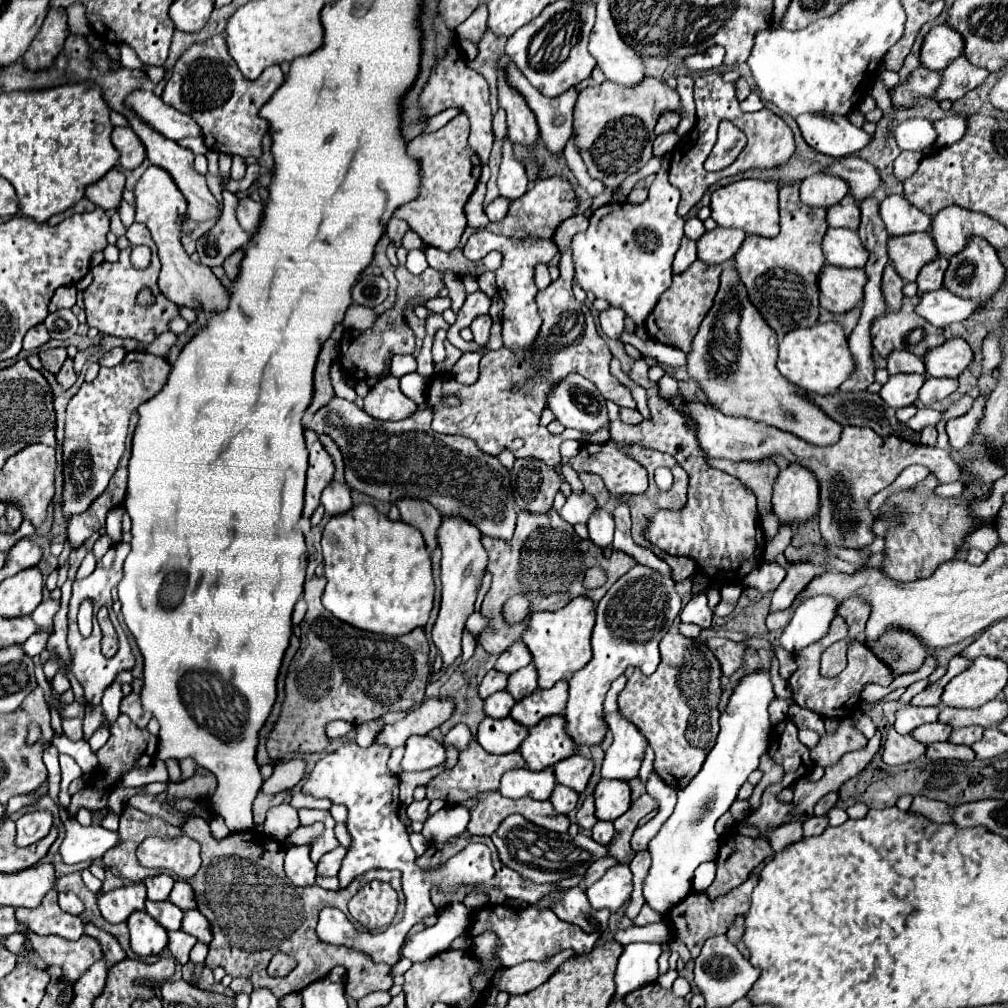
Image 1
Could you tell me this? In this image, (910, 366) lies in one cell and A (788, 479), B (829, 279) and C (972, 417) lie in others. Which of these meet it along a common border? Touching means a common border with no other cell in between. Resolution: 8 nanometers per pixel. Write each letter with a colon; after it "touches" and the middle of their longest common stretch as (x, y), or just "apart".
A: apart
B: apart
C: apart

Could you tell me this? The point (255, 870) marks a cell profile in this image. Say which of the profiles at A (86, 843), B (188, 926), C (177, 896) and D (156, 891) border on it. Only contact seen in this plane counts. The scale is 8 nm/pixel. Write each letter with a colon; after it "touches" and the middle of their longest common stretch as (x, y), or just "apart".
A: touches (113, 847)
B: touches (209, 925)
C: touches (195, 897)
D: touches (150, 876)

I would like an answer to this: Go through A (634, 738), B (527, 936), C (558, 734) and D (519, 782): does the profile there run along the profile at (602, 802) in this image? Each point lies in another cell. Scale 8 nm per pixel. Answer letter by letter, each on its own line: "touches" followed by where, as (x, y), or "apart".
A: touches (615, 779)
B: apart
C: apart
D: apart

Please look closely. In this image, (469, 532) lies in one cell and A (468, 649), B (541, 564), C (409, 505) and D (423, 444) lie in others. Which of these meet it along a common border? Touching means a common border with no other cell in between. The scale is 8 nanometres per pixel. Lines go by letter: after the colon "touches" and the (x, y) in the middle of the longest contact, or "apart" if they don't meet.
A: touches (461, 644)
B: touches (485, 551)
C: touches (438, 531)
D: touches (466, 520)

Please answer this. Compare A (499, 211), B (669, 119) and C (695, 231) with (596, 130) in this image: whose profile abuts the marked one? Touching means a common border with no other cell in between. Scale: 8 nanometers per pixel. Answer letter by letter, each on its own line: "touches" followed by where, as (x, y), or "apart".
A: apart
B: touches (660, 115)
C: apart

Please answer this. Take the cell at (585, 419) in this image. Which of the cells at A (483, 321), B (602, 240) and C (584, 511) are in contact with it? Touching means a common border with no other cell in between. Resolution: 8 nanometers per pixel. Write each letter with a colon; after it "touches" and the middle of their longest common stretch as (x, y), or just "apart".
A: apart
B: apart
C: apart

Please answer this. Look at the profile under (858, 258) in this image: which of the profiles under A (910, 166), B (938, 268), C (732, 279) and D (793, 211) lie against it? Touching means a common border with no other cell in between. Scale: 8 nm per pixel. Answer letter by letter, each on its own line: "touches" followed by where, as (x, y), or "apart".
A: apart
B: apart
C: apart
D: touches (821, 246)

